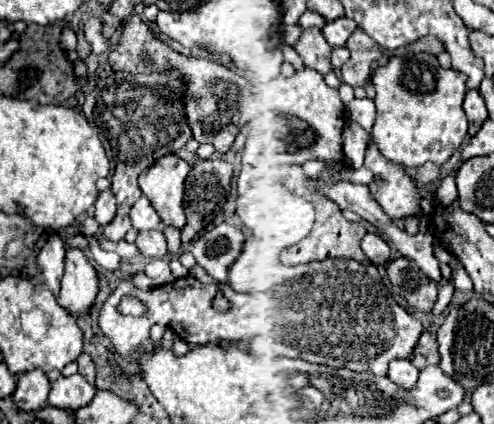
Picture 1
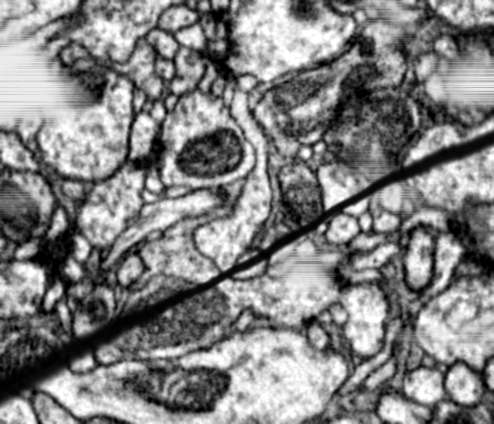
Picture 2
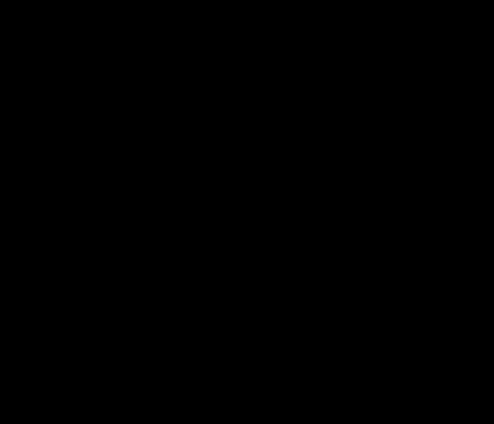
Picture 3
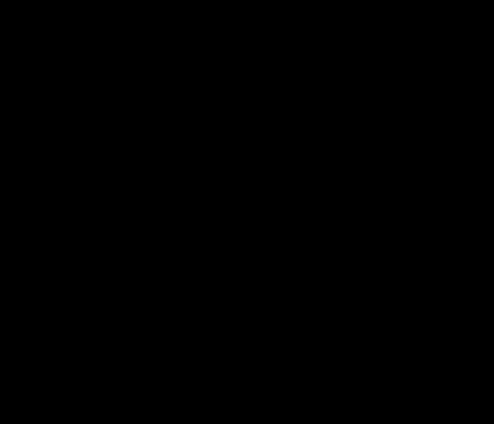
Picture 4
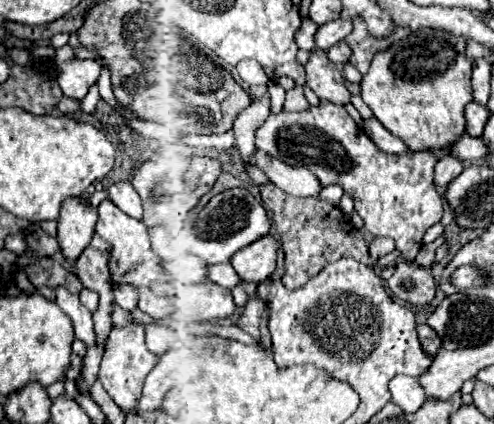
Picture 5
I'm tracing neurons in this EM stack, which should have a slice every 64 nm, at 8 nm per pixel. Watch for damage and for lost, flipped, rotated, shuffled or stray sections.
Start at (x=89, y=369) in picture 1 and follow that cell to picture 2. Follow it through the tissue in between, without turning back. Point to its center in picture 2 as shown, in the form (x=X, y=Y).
(x=413, y=360)

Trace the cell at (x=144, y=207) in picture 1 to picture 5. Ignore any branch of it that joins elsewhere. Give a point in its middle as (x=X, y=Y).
(x=129, y=203)

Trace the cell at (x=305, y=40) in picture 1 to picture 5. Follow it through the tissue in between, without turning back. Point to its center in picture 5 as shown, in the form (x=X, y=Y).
(x=322, y=77)

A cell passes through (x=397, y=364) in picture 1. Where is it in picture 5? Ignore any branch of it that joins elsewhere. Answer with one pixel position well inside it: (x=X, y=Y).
(x=406, y=392)

